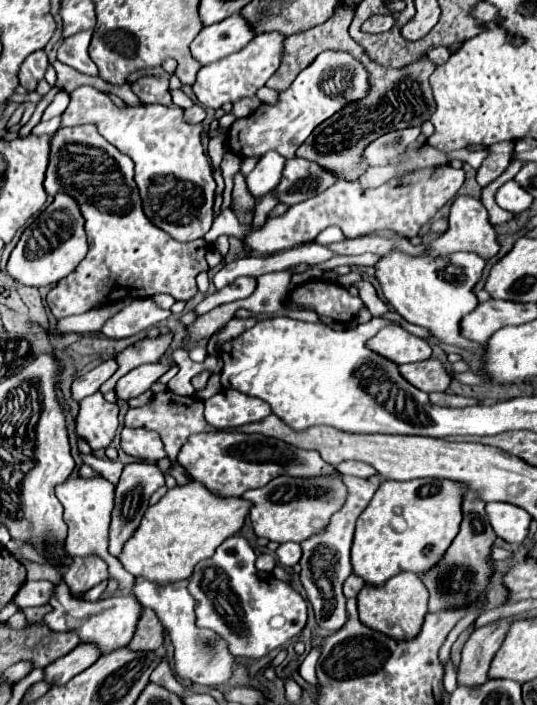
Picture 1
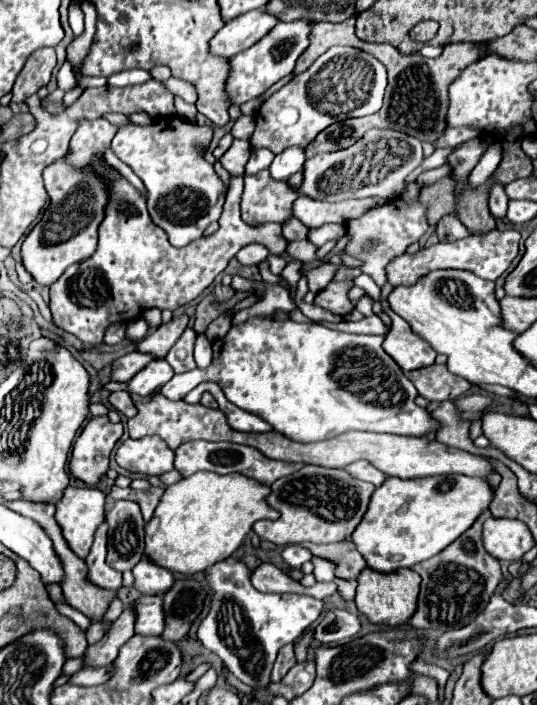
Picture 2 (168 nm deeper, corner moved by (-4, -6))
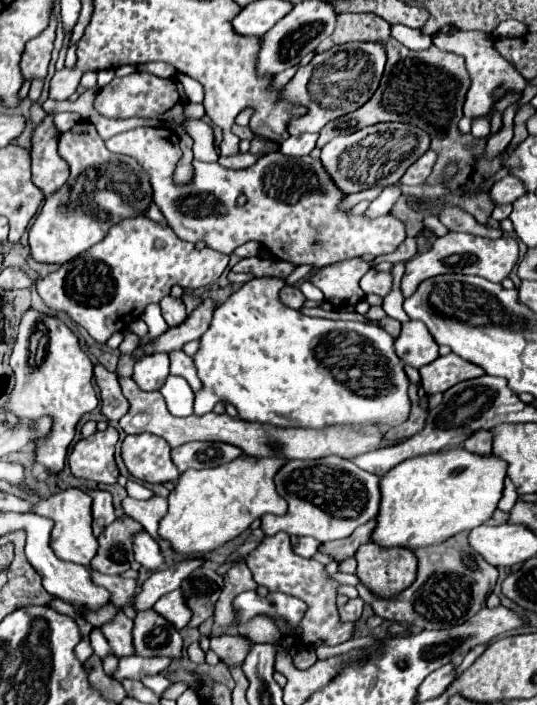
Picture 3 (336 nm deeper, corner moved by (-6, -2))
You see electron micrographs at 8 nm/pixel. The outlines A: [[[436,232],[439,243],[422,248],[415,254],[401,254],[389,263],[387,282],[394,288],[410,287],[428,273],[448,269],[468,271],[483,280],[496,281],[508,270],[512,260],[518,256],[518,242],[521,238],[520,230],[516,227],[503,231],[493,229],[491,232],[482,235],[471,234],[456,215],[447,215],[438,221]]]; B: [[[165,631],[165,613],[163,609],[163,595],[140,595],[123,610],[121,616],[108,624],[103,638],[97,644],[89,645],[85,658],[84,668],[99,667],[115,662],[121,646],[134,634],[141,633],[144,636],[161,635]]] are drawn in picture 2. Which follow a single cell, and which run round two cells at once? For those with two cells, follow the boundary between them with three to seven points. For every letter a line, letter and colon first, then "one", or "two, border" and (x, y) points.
A: two, border (470, 234), (450, 242), (439, 242)
B: two, border (135, 601), (136, 617), (135, 632)

